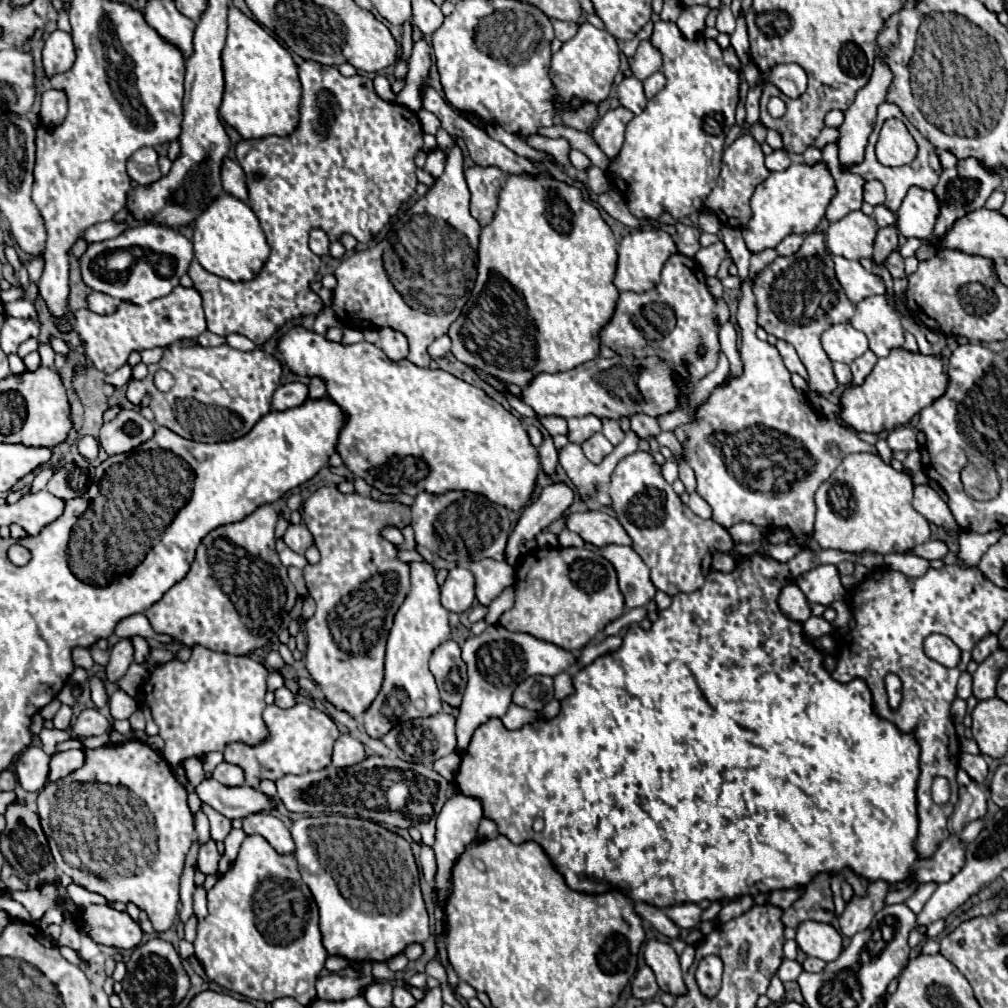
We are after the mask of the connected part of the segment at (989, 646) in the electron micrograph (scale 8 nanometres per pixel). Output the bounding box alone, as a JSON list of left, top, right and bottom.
[972,634,998,664]

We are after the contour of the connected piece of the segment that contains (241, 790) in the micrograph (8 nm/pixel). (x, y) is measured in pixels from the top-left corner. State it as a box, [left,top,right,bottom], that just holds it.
[196,778,276,820]

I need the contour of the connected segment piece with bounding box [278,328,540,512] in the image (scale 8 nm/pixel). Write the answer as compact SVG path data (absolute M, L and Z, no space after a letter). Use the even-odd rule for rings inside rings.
M292 328L284 334L278 350L292 372L310 378L322 376L328 396L346 412L346 426L340 432L336 450L356 478L364 478L388 496L396 492L416 496L418 492L444 494L448 490L468 490L514 512L528 504L540 472L538 450L530 444L522 422L484 390L444 370L418 368L410 360L390 362L378 346L366 340L342 346L306 328Z

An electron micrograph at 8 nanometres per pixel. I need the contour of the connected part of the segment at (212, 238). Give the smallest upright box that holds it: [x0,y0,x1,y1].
[192,194,270,282]

